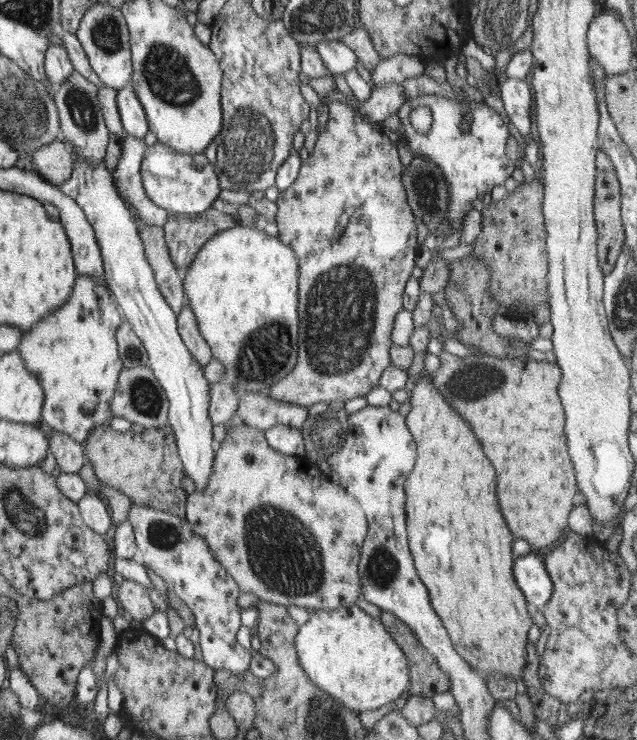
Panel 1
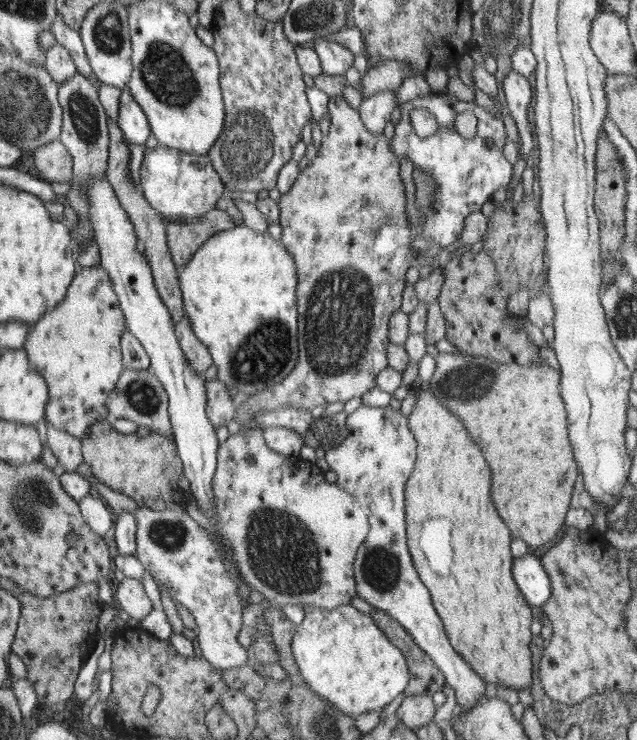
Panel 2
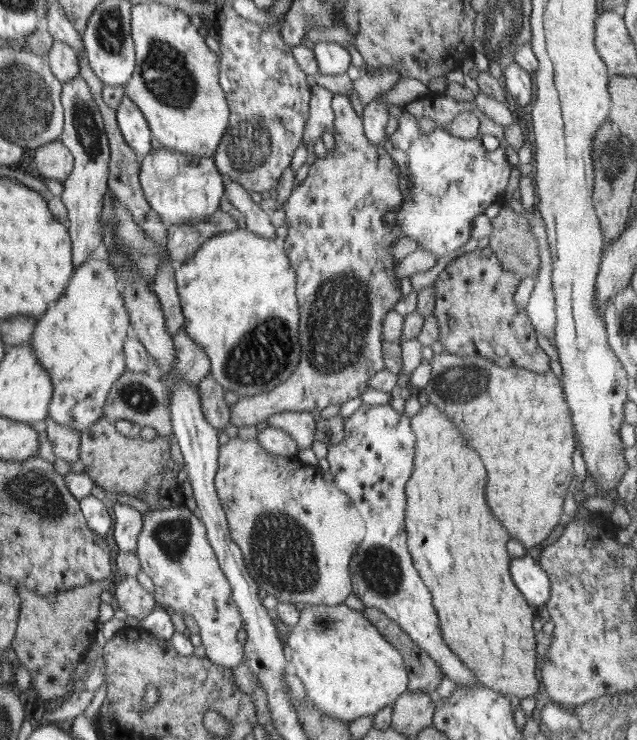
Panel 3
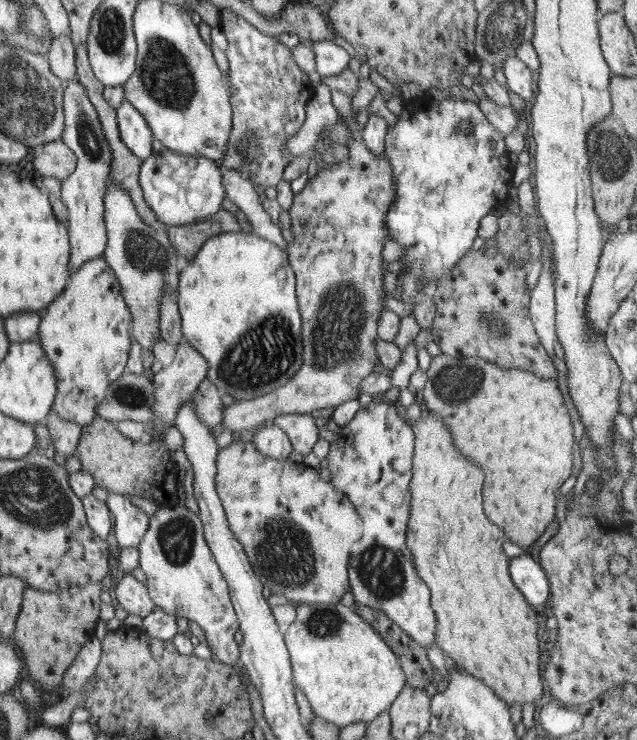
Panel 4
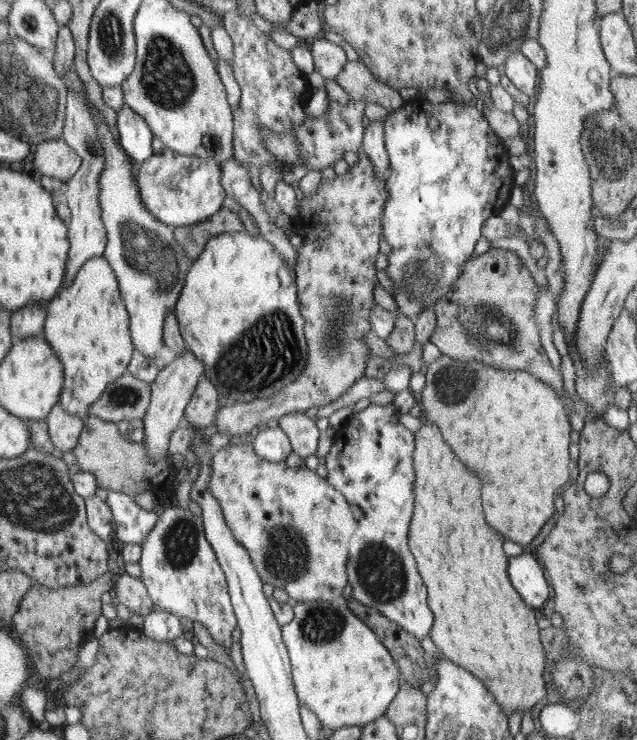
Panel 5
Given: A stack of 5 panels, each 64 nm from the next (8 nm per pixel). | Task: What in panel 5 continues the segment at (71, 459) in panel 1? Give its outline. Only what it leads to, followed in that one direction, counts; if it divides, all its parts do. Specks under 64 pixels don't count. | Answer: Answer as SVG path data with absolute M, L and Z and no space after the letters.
M60 403L46 417L49 435L53 445L62 452L72 450L83 429L83 420L67 413Z

